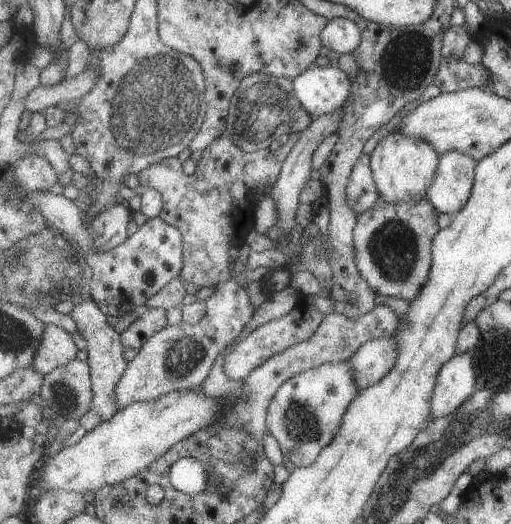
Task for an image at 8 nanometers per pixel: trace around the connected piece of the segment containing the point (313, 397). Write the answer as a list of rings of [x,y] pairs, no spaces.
[[[348,361],[340,363],[325,363],[324,365],[309,369],[293,378],[290,378],[275,393],[274,399],[268,408],[268,430],[278,441],[283,458],[289,460],[294,466],[311,466],[322,454],[322,450],[333,442],[339,434],[343,417],[349,405],[361,392],[355,382],[354,372]]]

